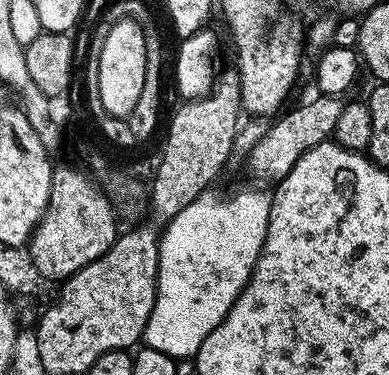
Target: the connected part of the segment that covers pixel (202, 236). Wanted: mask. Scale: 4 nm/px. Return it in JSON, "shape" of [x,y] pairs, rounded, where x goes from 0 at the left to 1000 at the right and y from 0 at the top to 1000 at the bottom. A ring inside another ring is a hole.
{"shape":[[[622,501],[614,512],[586,515],[584,523],[571,512],[550,509],[519,512],[499,539],[483,541],[483,549],[473,552],[463,571],[452,571],[440,584],[437,597],[419,611],[406,643],[406,781],[401,784],[401,805],[391,816],[391,837],[380,848],[370,917],[378,928],[398,928],[450,955],[496,952],[506,941],[509,925],[524,912],[524,901],[535,901],[535,891],[545,891],[545,880],[555,880],[555,869],[566,869],[566,859],[581,845],[586,827],[607,805],[607,795],[620,784],[622,771],[632,765],[635,752],[643,749],[643,736],[653,728],[653,712],[663,696],[663,680],[674,675],[679,635],[689,624],[697,528],[692,509],[671,512],[663,501]]]}

